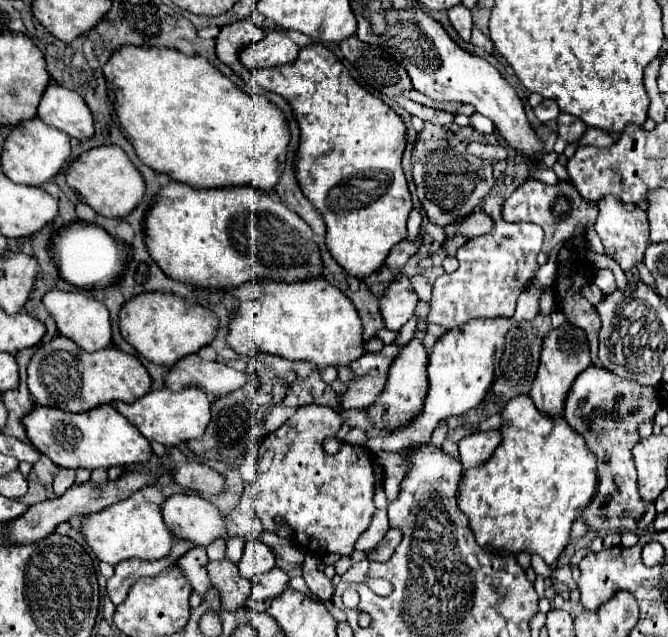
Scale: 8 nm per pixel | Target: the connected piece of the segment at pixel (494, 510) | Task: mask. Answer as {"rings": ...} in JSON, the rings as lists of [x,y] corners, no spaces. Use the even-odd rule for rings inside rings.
{"rings":[[[528,395],[512,397],[502,407],[502,443],[490,461],[464,471],[458,487],[458,507],[470,519],[476,541],[482,547],[504,553],[538,553],[550,565],[558,559],[570,539],[572,523],[582,515],[584,507],[596,493],[596,455],[590,453],[586,441],[566,423],[564,415],[546,415],[536,409]]]}

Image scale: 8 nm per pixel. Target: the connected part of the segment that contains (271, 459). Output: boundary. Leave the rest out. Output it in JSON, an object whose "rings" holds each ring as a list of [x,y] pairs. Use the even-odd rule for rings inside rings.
{"rings":[[[306,405],[296,411],[276,433],[268,435],[260,449],[258,449],[258,479],[254,483],[256,501],[254,509],[262,521],[266,531],[276,531],[274,517],[284,517],[294,533],[302,535],[302,541],[314,543],[316,551],[320,553],[340,553],[350,555],[358,537],[368,529],[372,521],[372,513],[376,511],[372,493],[374,493],[374,471],[372,471],[372,453],[368,453],[360,445],[344,443],[338,453],[326,455],[322,449],[324,439],[336,437],[338,429],[342,427],[340,415],[332,407],[324,405]]]}

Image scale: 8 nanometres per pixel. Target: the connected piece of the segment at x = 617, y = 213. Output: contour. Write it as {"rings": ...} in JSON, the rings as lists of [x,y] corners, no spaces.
{"rings":[[[606,195],[606,199],[598,201],[598,219],[596,219],[596,231],[606,247],[606,253],[620,263],[624,271],[630,271],[644,259],[644,251],[648,247],[648,219],[646,211],[632,203],[622,203],[618,197]]]}

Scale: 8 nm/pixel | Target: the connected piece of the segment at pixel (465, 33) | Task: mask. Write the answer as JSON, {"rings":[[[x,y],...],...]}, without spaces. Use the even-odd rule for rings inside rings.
{"rings":[[[460,3],[460,5],[456,5],[456,7],[452,7],[452,9],[448,11],[448,19],[450,19],[452,27],[456,29],[456,33],[458,33],[464,41],[468,41],[468,39],[470,39],[470,33],[472,33],[472,11],[466,9],[466,7]]]}

